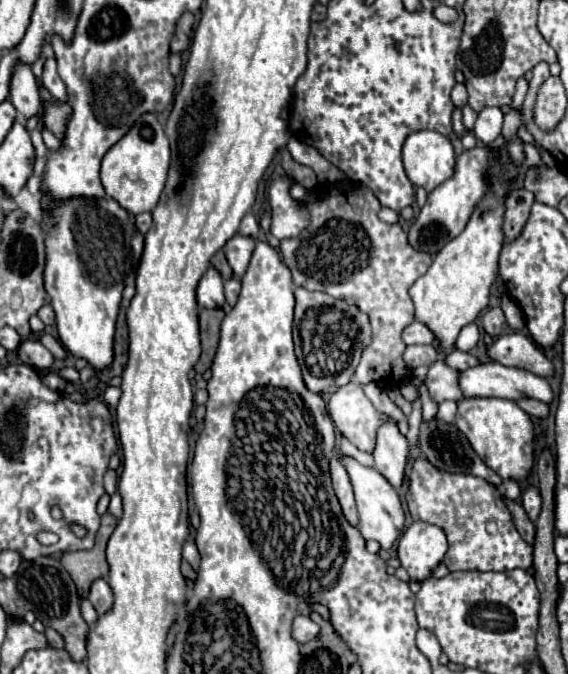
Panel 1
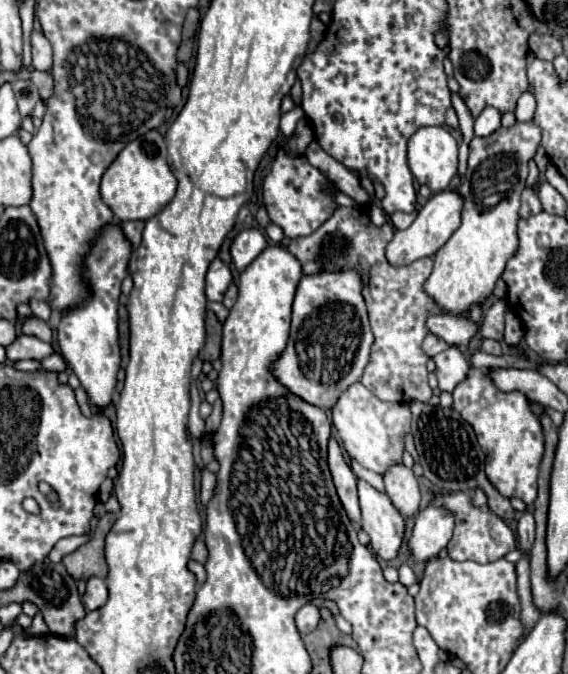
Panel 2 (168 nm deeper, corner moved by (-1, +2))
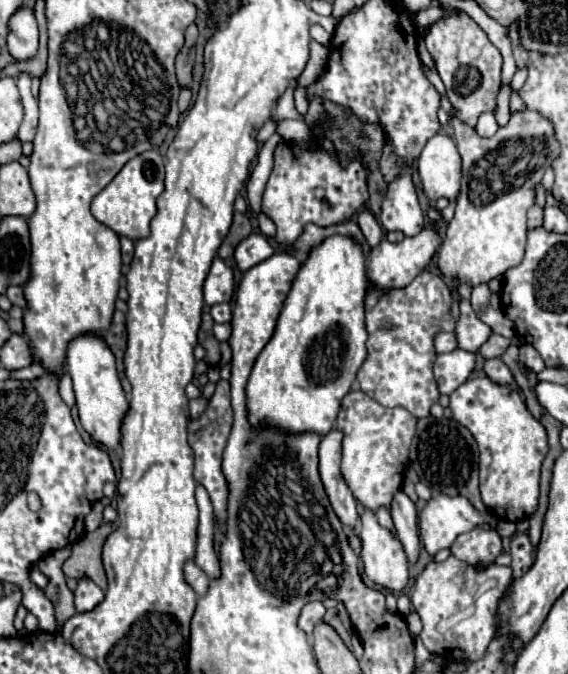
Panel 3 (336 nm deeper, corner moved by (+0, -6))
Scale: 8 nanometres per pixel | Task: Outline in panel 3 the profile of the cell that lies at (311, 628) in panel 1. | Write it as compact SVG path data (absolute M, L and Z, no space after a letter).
M312 601L312 603L306 603L304 609L302 609L302 615L298 619L298 627L306 633L306 635L312 635L314 631L314 625L318 625L318 621L322 621L326 609L320 601Z

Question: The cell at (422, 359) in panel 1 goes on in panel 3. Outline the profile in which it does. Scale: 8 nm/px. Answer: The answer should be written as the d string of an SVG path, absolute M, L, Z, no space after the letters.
M438 333L438 335L434 337L434 347L436 347L436 353L454 351L454 349L456 349L454 333Z

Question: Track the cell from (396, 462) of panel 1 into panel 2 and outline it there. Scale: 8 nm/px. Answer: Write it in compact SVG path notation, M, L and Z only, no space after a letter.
M395 465L395 469L389 469L383 475L383 479L387 495L395 505L395 509L403 517L413 517L419 511L419 501L421 501L419 483L413 471L407 469L405 465Z

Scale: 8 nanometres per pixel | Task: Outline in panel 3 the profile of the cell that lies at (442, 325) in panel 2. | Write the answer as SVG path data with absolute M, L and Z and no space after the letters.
M464 299L464 309L460 309L460 317L454 329L458 347L470 353L476 353L480 345L490 337L490 333L492 329L476 317L476 313L470 307L470 301Z

